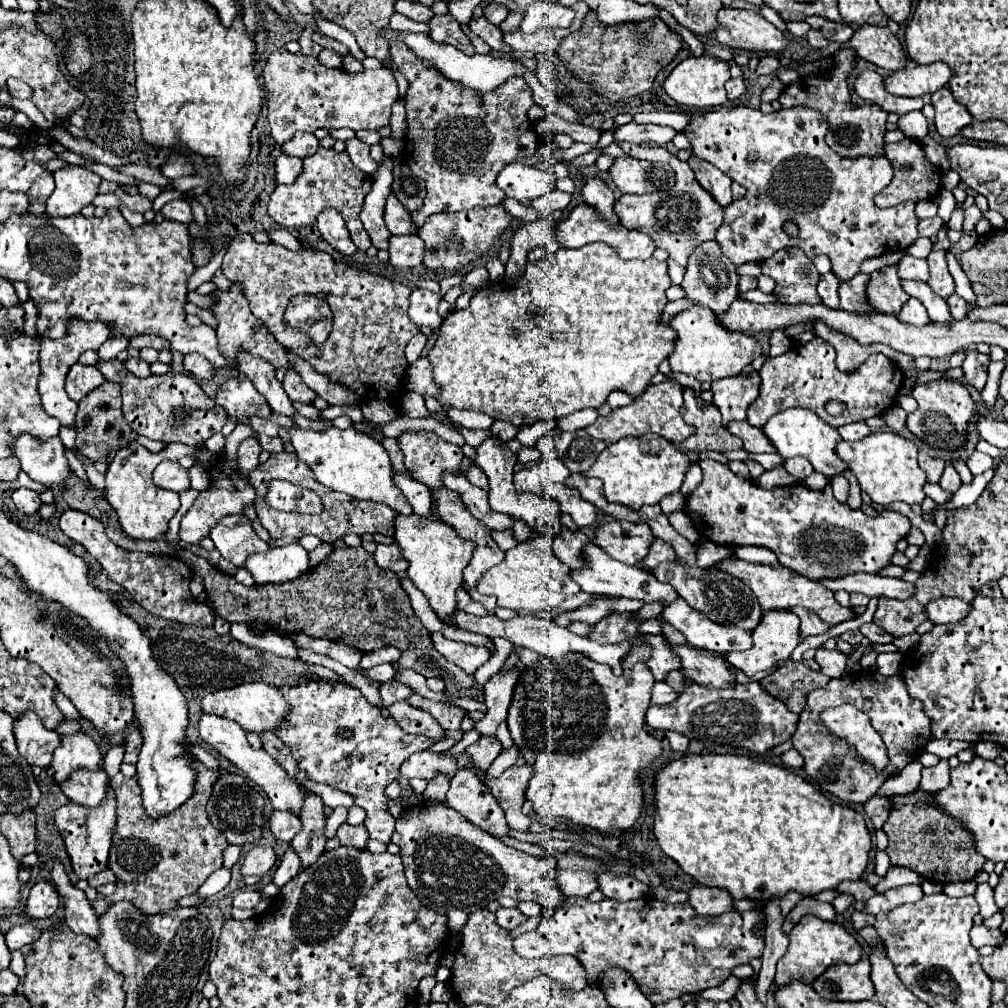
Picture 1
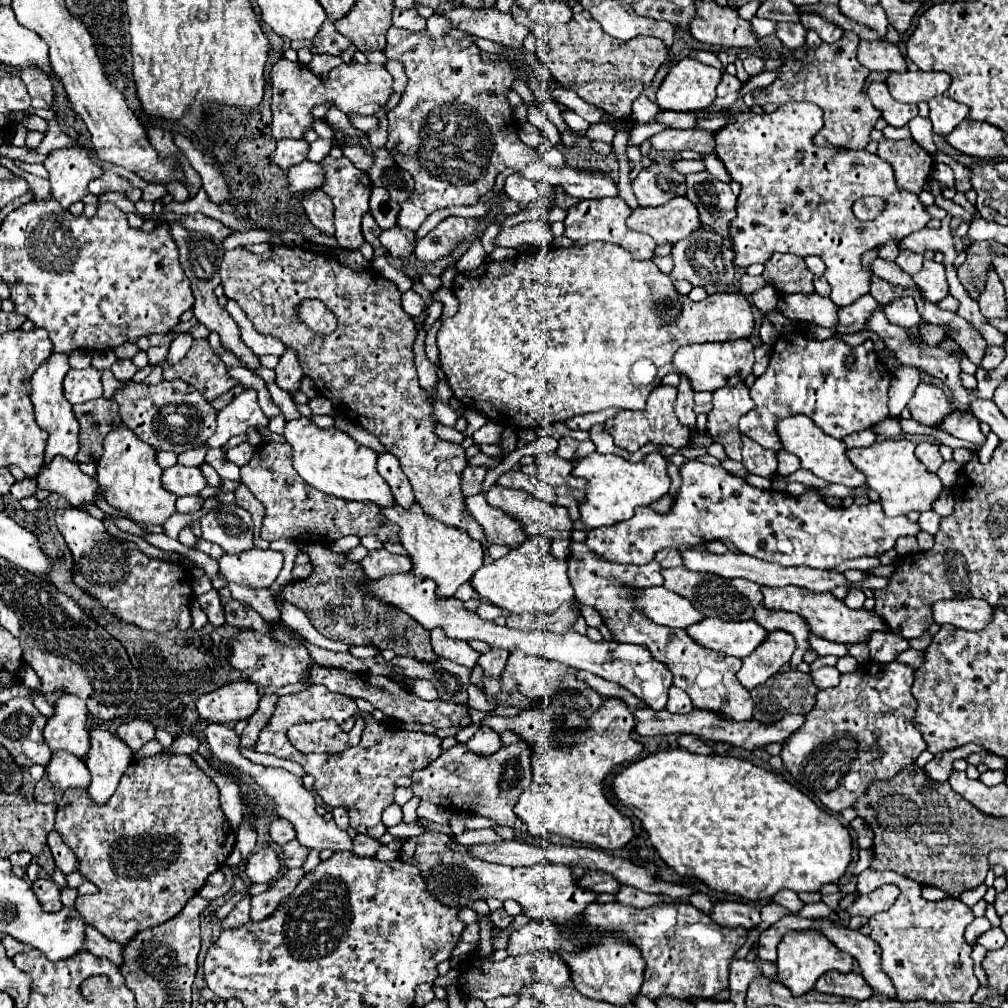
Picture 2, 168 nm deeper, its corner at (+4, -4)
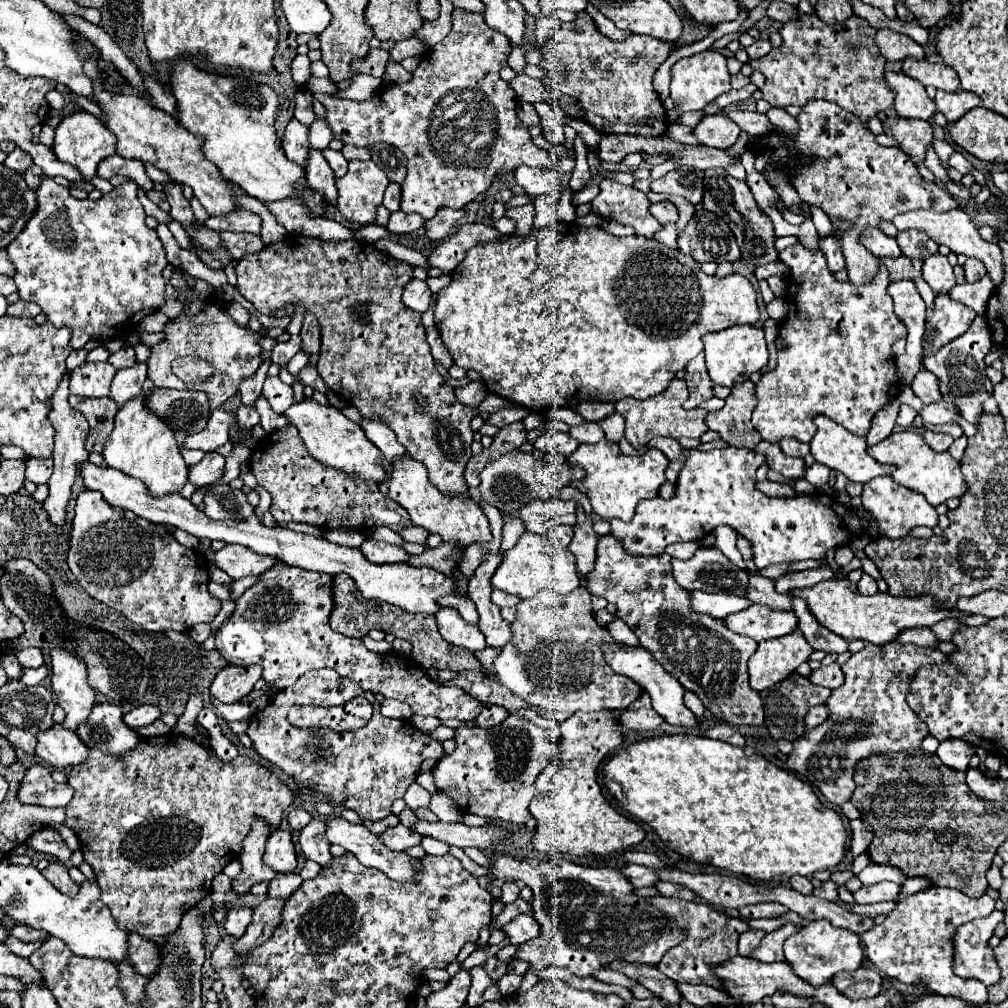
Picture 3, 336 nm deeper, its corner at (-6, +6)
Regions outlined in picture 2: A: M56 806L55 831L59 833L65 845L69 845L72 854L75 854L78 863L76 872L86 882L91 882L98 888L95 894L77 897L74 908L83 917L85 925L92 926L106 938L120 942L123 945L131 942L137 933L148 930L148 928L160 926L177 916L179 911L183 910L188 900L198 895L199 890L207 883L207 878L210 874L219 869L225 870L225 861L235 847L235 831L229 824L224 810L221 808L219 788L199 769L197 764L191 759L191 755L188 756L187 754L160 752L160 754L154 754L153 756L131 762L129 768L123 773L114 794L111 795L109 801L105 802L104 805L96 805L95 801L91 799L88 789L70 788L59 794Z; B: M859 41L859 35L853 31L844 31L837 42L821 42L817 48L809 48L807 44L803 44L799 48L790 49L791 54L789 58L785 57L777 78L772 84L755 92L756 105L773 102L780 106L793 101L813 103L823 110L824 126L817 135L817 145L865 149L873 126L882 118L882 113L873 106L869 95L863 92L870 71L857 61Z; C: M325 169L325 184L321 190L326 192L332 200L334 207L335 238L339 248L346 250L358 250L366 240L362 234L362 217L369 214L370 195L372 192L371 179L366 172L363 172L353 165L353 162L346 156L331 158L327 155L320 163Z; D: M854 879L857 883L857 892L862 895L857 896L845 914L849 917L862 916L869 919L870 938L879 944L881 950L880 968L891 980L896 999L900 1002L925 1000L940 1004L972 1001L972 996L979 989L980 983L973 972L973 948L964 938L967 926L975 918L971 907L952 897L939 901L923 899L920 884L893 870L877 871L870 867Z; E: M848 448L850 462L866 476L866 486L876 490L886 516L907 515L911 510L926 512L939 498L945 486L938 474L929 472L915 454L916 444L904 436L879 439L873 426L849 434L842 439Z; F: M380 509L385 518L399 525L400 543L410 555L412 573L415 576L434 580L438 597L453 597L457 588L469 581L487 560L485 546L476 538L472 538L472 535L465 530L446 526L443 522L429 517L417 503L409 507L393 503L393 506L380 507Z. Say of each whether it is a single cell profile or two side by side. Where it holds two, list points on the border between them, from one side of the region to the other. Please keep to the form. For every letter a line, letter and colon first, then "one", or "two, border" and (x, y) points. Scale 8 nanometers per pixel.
A: one
B: one
C: one
D: two, border (862, 895), (886, 883), (893, 884), (898, 889), (892, 904), (875, 913), (870, 919)
E: two, border (879, 439), (865, 447), (852, 447), (848, 449)
F: one

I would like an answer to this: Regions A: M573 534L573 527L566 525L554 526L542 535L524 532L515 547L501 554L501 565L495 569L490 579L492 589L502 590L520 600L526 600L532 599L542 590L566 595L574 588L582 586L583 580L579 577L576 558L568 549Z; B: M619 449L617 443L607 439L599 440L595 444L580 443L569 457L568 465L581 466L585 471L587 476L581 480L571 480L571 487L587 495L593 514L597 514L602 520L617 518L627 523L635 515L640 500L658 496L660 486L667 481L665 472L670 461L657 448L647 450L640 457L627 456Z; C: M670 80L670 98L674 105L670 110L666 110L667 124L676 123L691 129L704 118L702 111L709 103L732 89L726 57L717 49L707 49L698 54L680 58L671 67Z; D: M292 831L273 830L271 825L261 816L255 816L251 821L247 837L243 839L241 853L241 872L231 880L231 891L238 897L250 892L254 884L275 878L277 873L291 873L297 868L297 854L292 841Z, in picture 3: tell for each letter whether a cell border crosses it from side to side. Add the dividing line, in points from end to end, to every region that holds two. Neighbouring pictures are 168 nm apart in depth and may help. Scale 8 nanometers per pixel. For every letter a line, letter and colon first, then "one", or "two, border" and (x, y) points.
A: one
B: one
C: two, border (701, 111), (685, 111), (676, 122)
D: two, border (274, 831), (266, 839), (261, 859), (272, 870), (278, 872)

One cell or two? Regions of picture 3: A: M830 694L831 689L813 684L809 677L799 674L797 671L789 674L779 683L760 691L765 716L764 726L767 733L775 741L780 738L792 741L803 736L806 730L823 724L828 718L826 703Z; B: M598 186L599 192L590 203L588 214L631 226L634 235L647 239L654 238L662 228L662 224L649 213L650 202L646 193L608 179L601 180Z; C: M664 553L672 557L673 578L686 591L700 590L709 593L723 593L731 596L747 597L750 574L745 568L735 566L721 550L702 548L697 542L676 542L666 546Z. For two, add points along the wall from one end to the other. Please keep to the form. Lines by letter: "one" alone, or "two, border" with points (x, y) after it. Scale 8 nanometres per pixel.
A: two, border (825, 705), (812, 705), (806, 711), (803, 717), (803, 726), (806, 729)
B: one
C: two, border (700, 547), (686, 559), (672, 558)

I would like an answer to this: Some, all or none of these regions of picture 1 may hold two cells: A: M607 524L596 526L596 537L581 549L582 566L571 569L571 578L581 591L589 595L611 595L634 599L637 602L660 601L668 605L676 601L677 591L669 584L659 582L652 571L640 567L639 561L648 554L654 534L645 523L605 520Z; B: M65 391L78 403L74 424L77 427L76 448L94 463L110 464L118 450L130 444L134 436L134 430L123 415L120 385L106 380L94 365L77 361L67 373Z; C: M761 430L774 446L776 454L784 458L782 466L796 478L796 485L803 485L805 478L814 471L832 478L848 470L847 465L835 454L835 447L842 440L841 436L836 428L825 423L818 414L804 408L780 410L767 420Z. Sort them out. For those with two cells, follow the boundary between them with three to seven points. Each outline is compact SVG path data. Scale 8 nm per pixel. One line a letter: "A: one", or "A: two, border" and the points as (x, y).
A: two, border (592, 542), (618, 561), (638, 565)
B: two, border (106, 380), (83, 397), (79, 403)
C: two, border (784, 460), (794, 455), (800, 455), (810, 463), (814, 470)

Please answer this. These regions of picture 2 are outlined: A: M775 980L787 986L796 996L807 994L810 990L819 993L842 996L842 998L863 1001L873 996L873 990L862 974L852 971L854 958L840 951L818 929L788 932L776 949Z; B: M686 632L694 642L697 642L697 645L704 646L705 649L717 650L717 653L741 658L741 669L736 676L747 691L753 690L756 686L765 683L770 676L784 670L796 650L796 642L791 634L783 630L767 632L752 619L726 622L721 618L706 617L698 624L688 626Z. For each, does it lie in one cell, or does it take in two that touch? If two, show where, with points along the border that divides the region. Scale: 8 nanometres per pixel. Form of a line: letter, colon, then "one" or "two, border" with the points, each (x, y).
A: two, border (851, 971), (842, 973), (834, 969), (829, 970), (816, 980), (814, 988)
B: two, border (770, 633), (756, 647), (742, 659)

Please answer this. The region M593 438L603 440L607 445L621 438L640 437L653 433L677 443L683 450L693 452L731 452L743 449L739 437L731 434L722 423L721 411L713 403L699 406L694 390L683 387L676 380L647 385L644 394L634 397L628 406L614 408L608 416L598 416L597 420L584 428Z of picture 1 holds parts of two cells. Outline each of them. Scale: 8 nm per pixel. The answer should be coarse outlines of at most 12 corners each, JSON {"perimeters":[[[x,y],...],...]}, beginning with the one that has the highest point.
{"perimeters":[[[650,383],[631,404],[584,429],[607,445],[659,434],[680,444],[694,434],[680,414],[684,387]],[[684,387],[680,414],[694,434],[679,448],[693,452],[743,449],[713,403],[699,406]]]}

